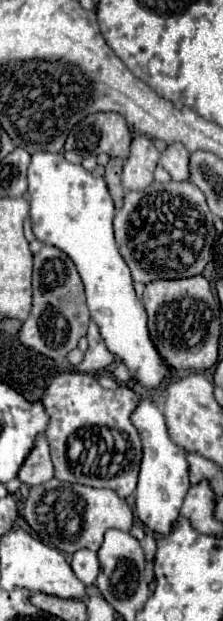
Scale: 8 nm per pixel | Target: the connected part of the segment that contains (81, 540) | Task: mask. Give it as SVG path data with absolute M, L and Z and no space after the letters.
M50 479L44 485L30 489L30 497L24 505L24 519L44 543L70 555L78 549L98 551L108 529L130 531L134 523L130 505L118 497L116 491L74 485L60 479Z

